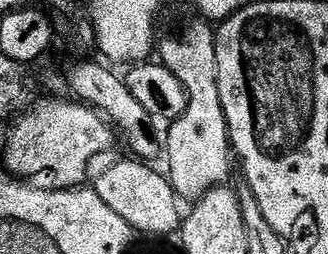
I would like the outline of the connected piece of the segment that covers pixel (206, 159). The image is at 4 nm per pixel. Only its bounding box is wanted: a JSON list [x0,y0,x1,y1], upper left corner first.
[156,17,232,201]

